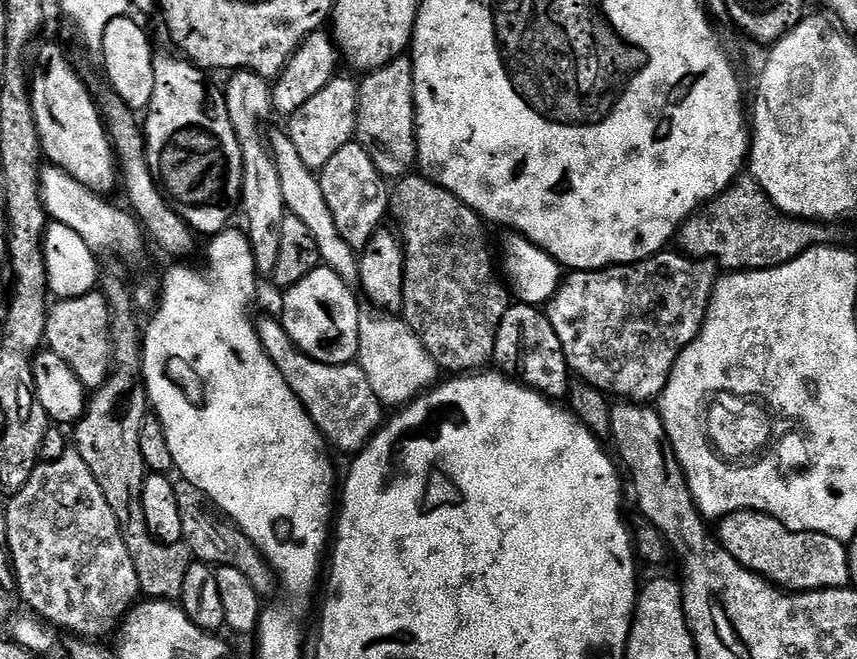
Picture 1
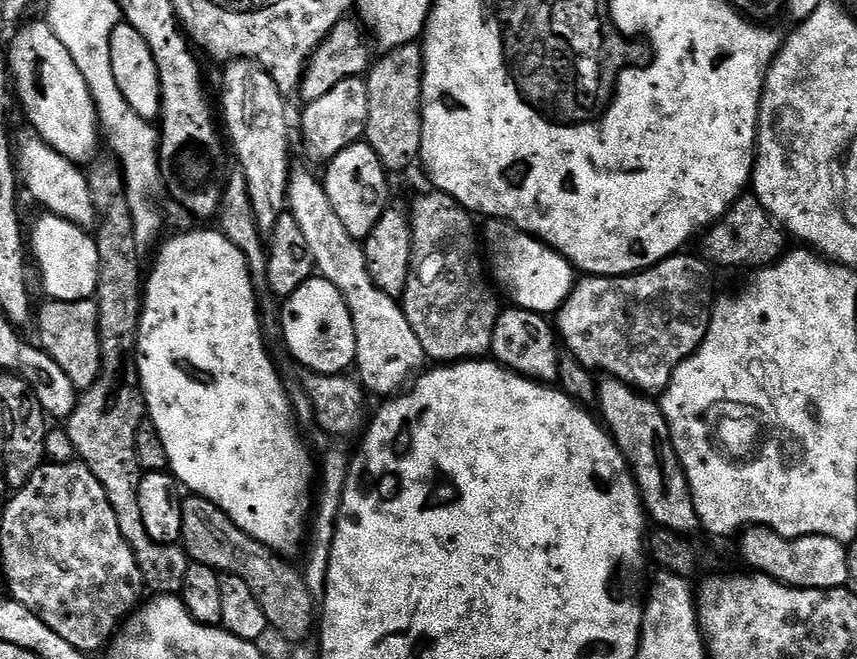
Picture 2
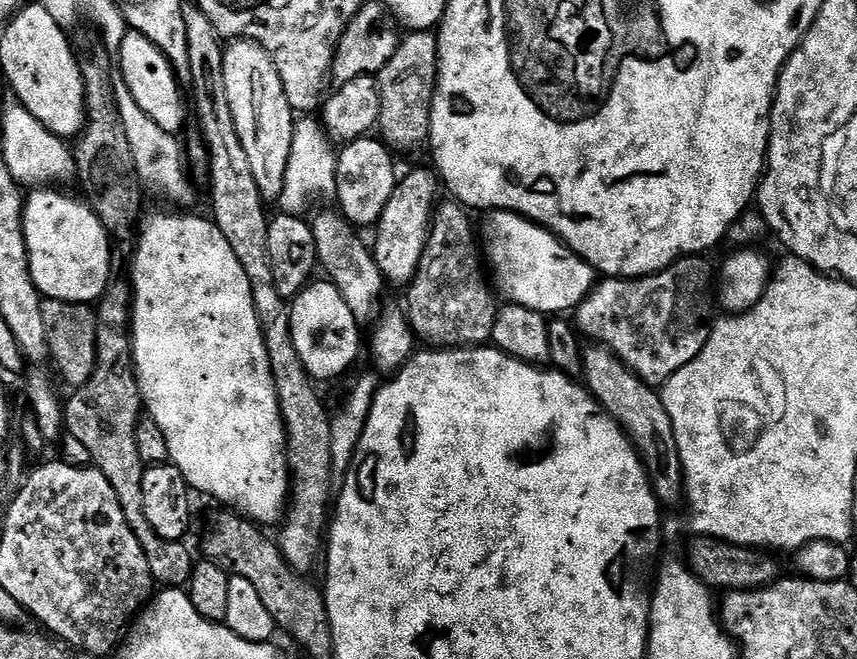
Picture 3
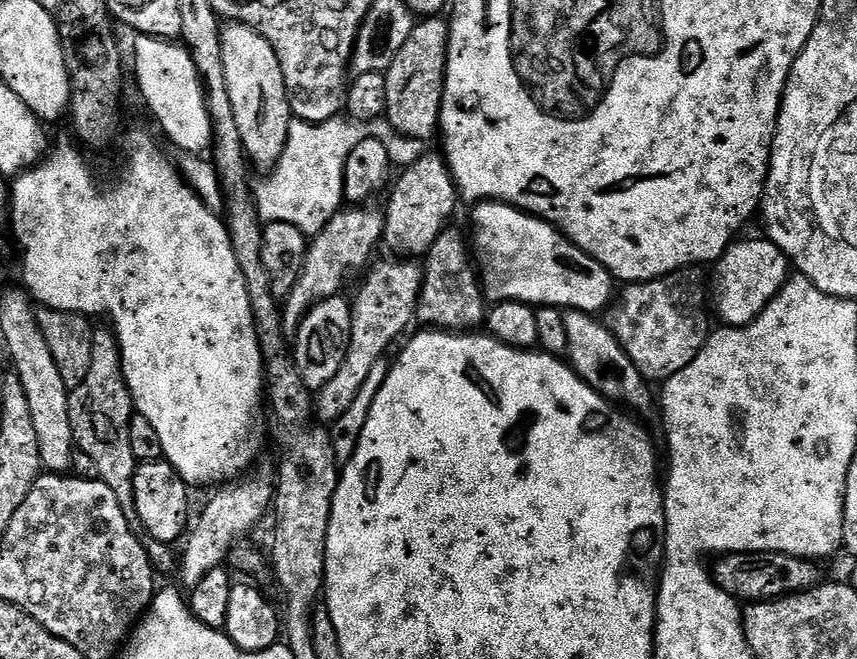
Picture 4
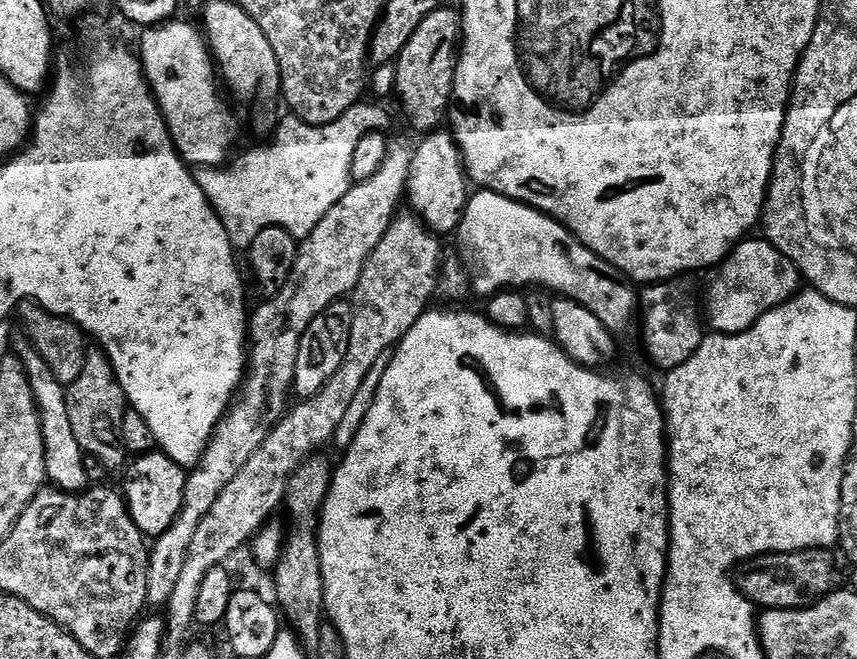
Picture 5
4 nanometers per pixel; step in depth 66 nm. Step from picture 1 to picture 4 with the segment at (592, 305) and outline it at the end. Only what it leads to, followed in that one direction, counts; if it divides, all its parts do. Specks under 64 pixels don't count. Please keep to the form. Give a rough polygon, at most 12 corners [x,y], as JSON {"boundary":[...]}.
{"boundary":[[699,267],[629,283],[607,309],[649,382],[686,370],[708,341]]}

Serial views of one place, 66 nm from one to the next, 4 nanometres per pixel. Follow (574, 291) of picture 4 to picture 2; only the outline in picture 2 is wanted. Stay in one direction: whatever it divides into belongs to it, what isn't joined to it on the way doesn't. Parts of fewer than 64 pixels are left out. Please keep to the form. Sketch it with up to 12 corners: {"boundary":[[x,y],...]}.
{"boundary":[[506,220],[482,236],[499,289],[517,308],[559,312],[571,261]]}

